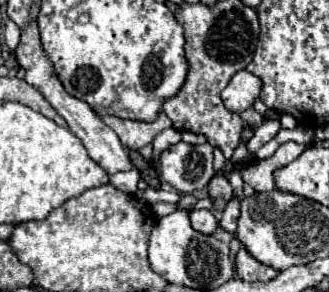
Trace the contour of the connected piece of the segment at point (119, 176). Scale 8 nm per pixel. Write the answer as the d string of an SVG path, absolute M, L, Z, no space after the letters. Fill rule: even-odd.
M137 169L127 172L120 172L110 176L109 181L122 192L134 195L138 189L137 184L141 179Z

